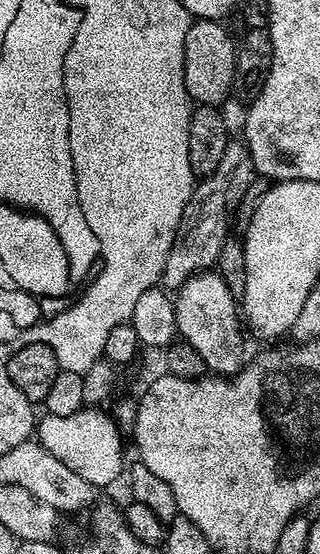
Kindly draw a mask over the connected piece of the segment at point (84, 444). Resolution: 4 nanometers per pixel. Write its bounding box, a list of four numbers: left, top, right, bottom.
[35,406,125,490]

